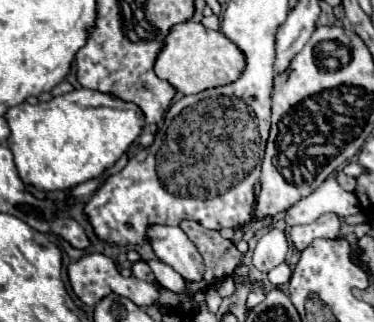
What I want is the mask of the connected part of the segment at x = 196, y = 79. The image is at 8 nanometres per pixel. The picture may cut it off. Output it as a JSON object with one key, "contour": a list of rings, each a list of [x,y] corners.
{"contour":[[[189,20],[173,26],[165,48],[157,56],[155,74],[173,84],[181,94],[199,94],[207,88],[217,88],[239,80],[245,64],[243,52],[223,32],[209,30],[203,24]]]}

